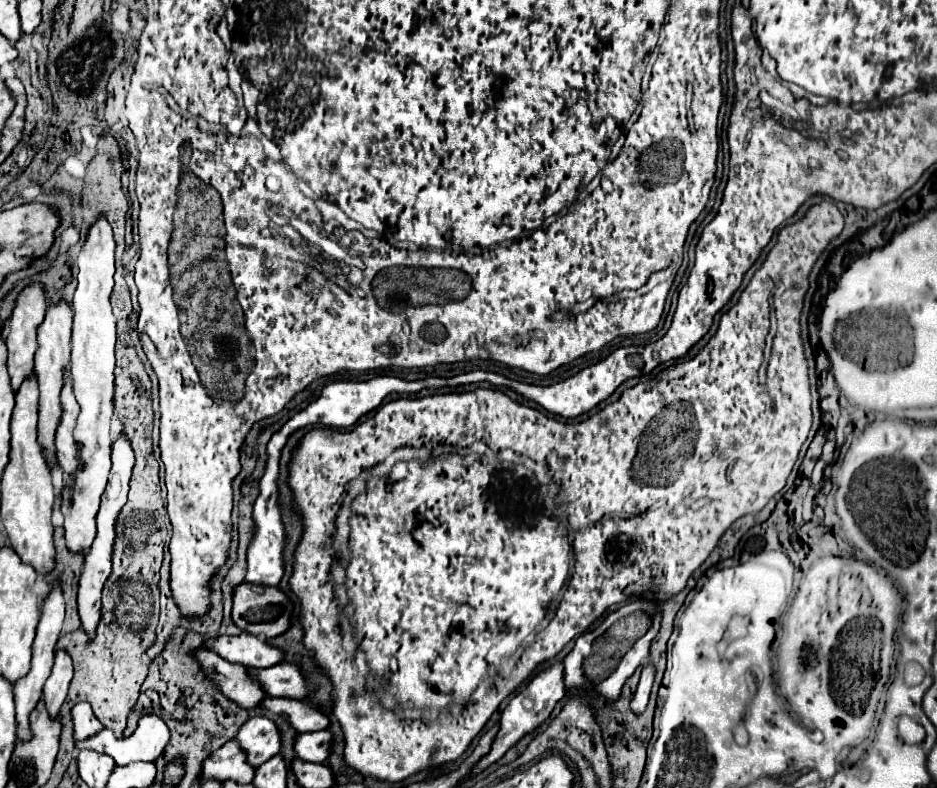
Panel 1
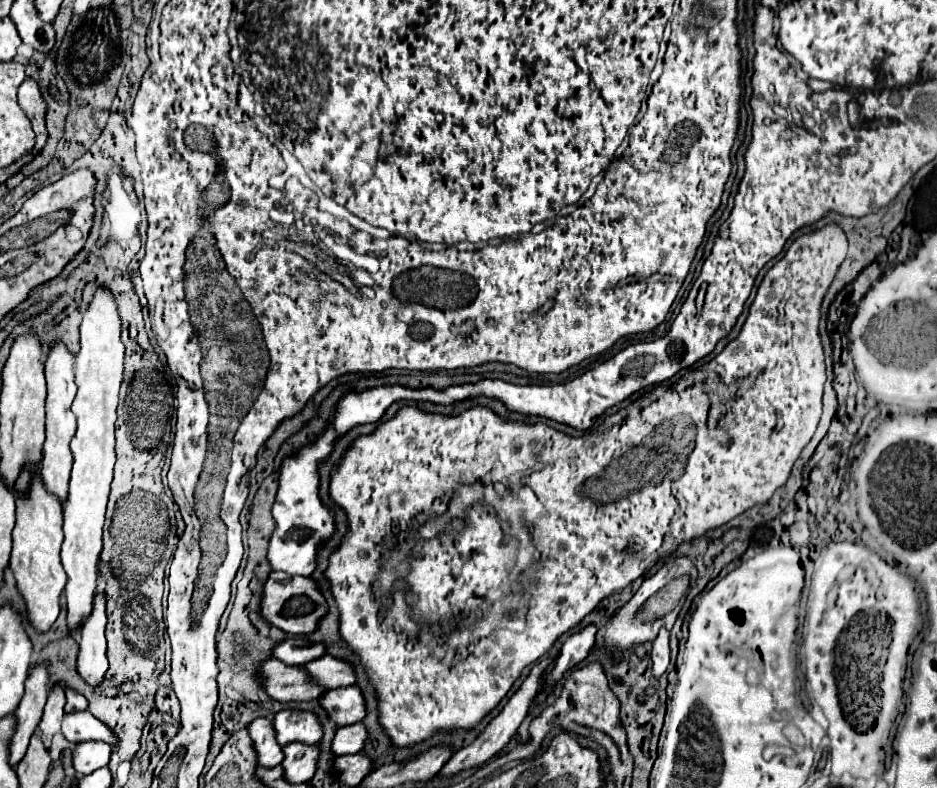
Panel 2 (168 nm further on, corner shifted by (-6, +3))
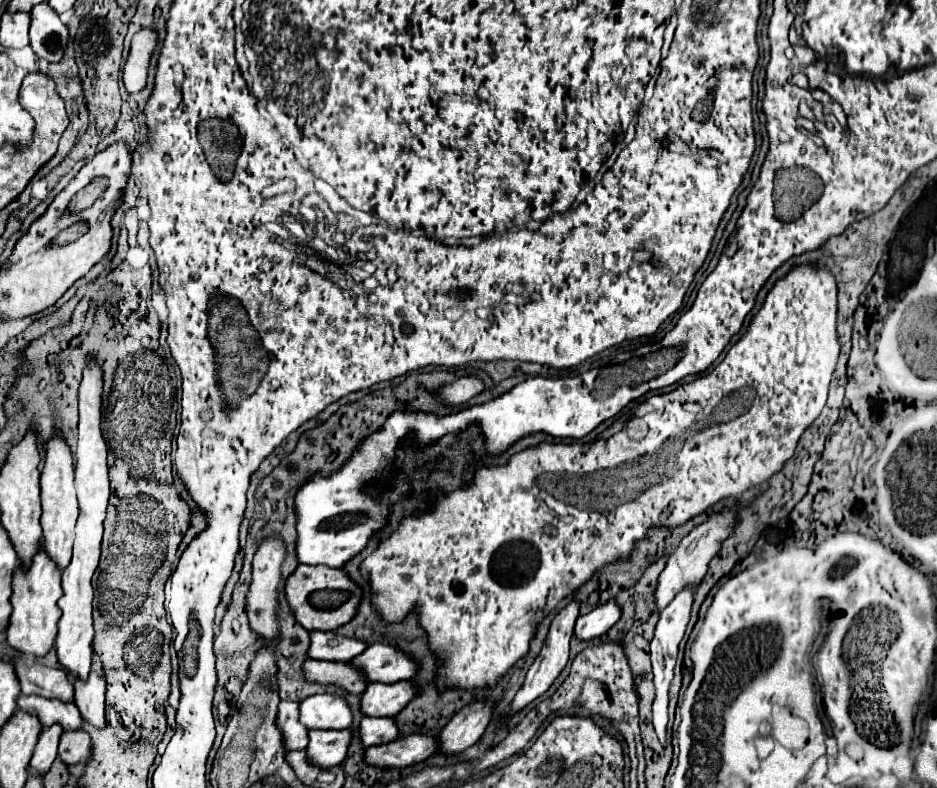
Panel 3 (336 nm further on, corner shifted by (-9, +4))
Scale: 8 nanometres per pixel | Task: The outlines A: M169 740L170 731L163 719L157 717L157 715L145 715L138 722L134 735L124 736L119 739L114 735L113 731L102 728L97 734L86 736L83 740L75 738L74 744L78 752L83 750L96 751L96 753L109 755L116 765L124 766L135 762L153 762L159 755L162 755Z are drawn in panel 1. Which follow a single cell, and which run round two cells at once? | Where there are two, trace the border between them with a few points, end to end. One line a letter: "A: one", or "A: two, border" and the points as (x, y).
A: one

